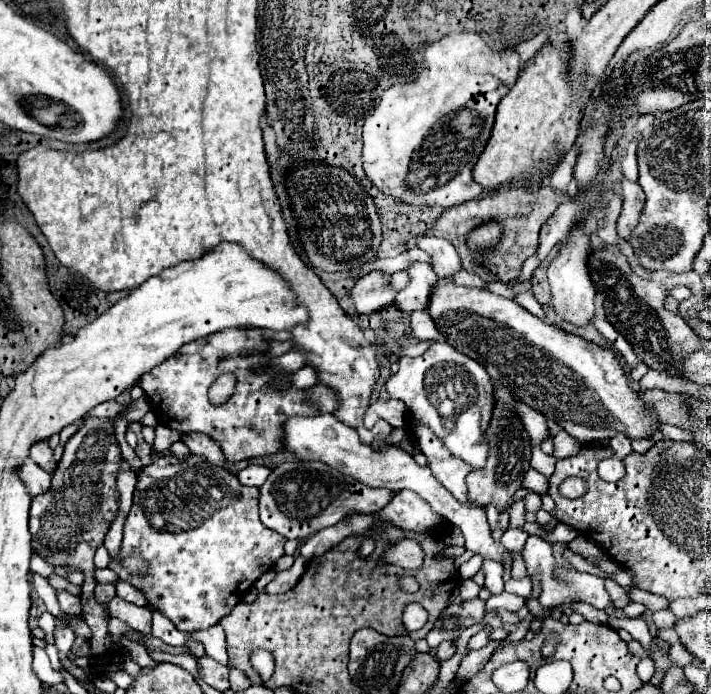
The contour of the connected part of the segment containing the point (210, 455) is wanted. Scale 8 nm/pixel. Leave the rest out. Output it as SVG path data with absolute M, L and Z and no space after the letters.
M189 433L189 435L181 435L181 441L189 447L191 453L203 455L209 463L213 463L213 465L221 465L223 463L223 453L221 453L219 445L215 441L211 441L207 435Z

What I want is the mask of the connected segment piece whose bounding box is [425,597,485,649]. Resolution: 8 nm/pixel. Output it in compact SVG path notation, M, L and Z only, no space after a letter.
M479 597L471 601L463 601L459 605L449 605L437 619L435 627L425 637L429 647L435 649L441 641L457 639L463 633L463 629L481 621L483 611L485 611L485 601Z

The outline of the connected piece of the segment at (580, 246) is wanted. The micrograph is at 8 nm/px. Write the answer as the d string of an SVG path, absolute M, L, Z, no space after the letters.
M583 225L571 231L567 245L557 253L547 269L547 279L551 285L551 307L559 315L561 321L571 323L575 327L585 327L595 315L595 287L589 279L587 257L591 253L589 235L583 233Z

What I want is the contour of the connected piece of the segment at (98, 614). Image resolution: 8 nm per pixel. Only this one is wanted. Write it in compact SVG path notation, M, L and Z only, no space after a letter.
M87 417L85 425L65 445L63 459L57 463L57 469L53 471L51 477L51 489L47 493L41 493L39 497L33 497L31 515L29 515L33 553L41 555L51 565L79 569L85 575L81 587L81 603L83 603L83 617L93 633L91 657L105 651L105 639L109 635L105 609L93 599L93 591L97 585L93 555L95 549L103 545L105 533L117 513L115 479L117 479L119 459L121 459L121 449L113 435L113 421Z

